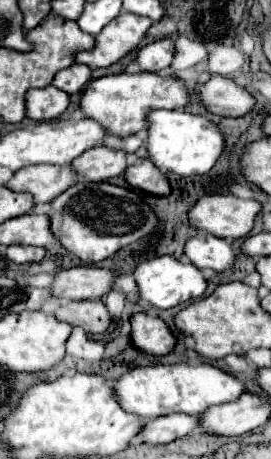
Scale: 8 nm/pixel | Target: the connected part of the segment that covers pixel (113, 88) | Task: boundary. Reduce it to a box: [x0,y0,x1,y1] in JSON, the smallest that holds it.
[79,72,189,138]

